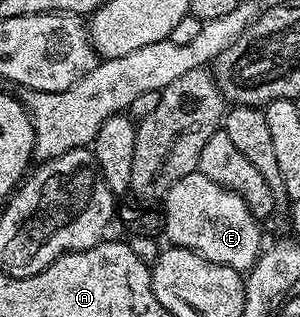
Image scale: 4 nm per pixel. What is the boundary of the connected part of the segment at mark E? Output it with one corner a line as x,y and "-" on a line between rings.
199,170
179,177
175,185
163,197
165,216
164,238
174,247
186,247
199,251
216,263
227,265
242,273
248,272
263,250
261,243
262,224
251,213
251,209
231,189
215,185
215,181
203,177

